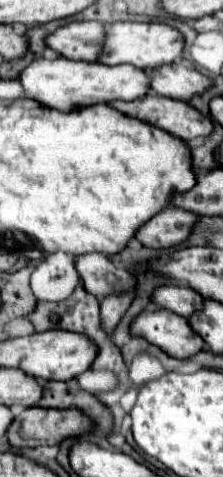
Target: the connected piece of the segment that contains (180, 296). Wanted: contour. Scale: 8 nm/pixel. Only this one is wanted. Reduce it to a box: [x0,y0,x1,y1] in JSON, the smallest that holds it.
[154,285,204,319]

